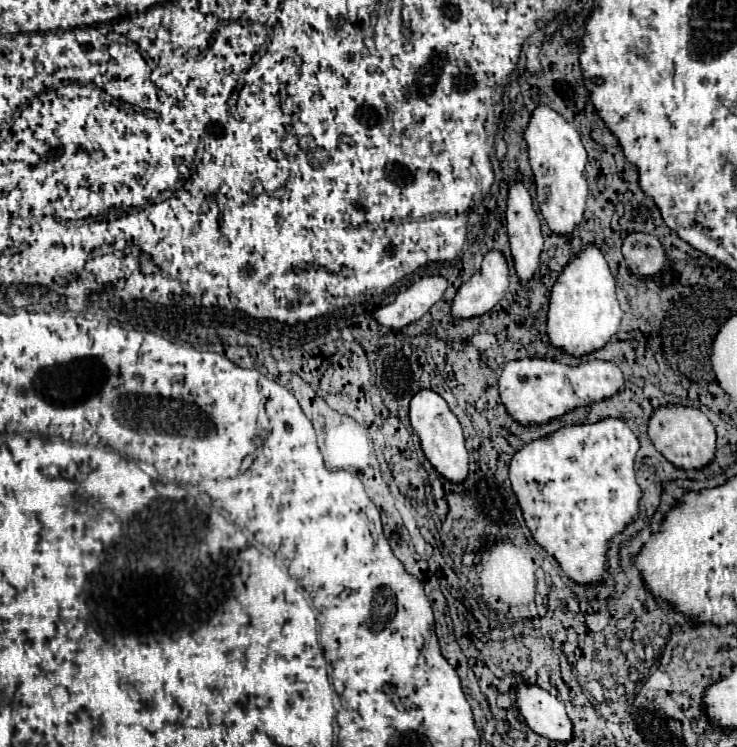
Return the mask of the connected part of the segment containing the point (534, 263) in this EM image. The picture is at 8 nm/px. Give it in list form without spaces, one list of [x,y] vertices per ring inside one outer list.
[[[516,182],[510,188],[506,218],[516,278],[520,282],[528,282],[538,270],[542,252],[542,232],[528,188],[522,182]]]

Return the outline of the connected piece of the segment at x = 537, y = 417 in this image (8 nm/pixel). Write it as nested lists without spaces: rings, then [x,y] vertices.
[[[540,358],[514,360],[502,368],[500,374],[500,400],[506,412],[522,426],[542,426],[554,418],[568,414],[578,406],[612,398],[618,390],[626,388],[622,370],[612,362],[590,360],[578,366],[566,366],[560,362],[548,362]]]

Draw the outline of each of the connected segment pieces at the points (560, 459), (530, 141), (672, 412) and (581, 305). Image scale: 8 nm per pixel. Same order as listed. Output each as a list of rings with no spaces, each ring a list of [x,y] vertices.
[[[606,418],[596,424],[560,428],[552,436],[526,444],[510,462],[510,482],[528,530],[534,540],[558,560],[564,574],[580,586],[604,582],[604,574],[608,572],[606,552],[610,548],[610,540],[638,518],[642,496],[634,474],[634,458],[638,448],[640,442],[624,420]]]
[[[538,106],[532,112],[532,120],[526,128],[524,138],[530,152],[540,212],[554,234],[570,236],[584,218],[588,198],[588,182],[584,178],[584,166],[588,164],[588,156],[586,148],[582,146],[580,134],[558,112],[548,106]]]
[[[666,406],[652,412],[648,424],[648,436],[656,450],[674,466],[684,470],[700,470],[714,460],[716,454],[716,432],[708,416],[698,408],[688,406]]]
[[[586,246],[558,276],[548,310],[548,338],[550,344],[564,350],[570,356],[586,356],[600,350],[618,332],[620,320],[624,316],[614,288],[614,276],[596,246]]]

